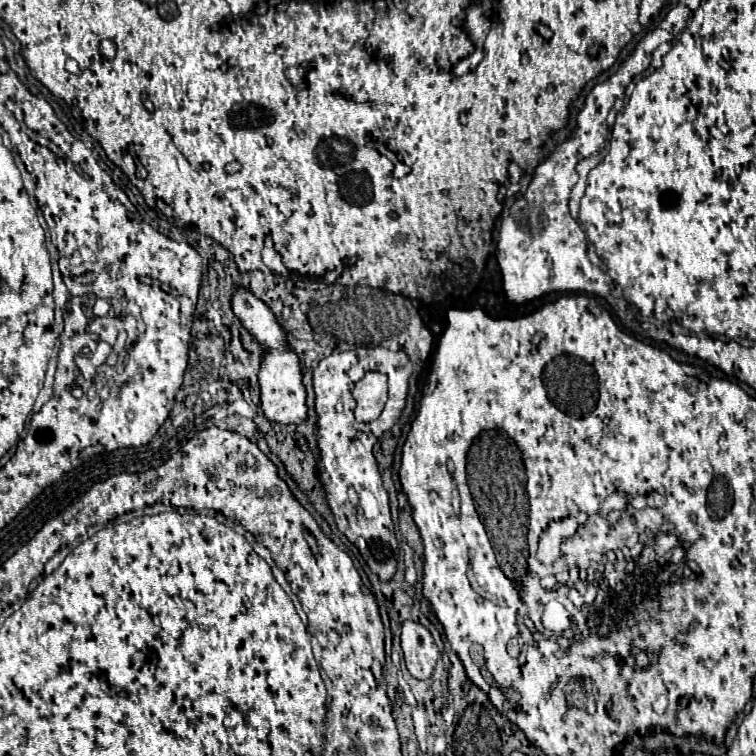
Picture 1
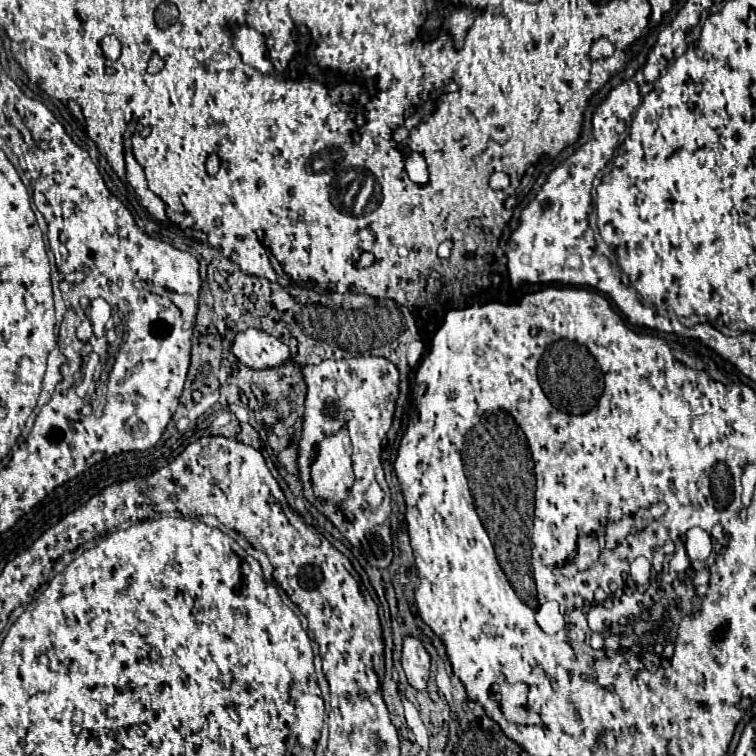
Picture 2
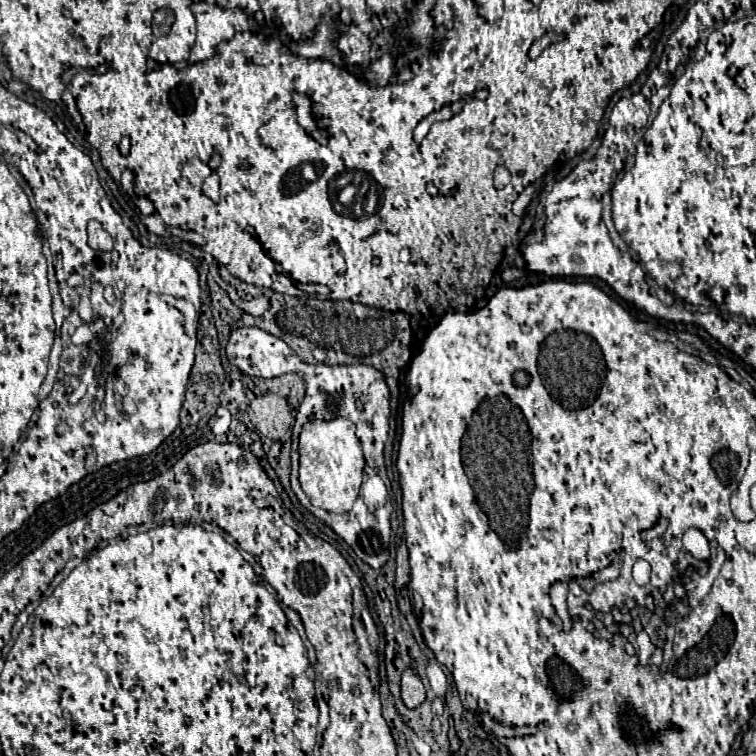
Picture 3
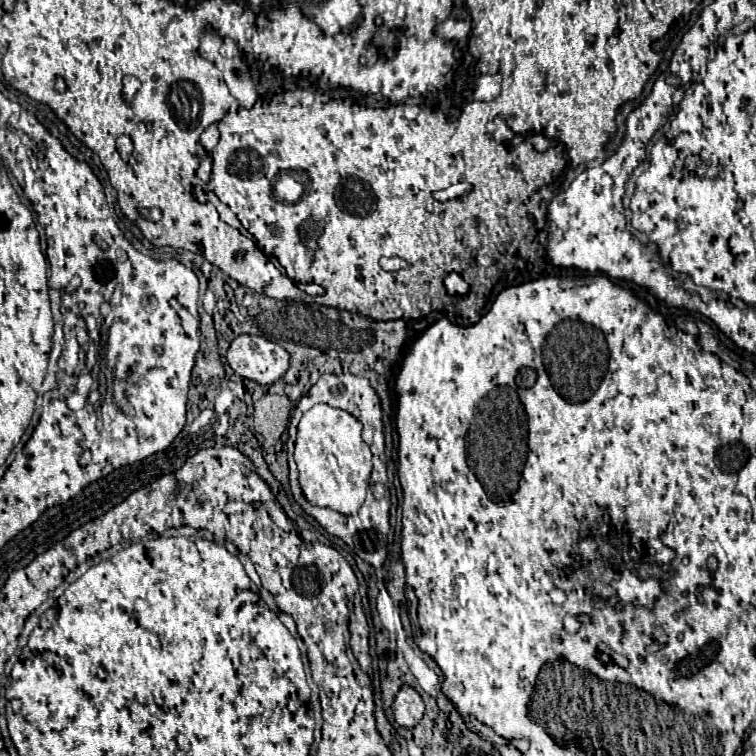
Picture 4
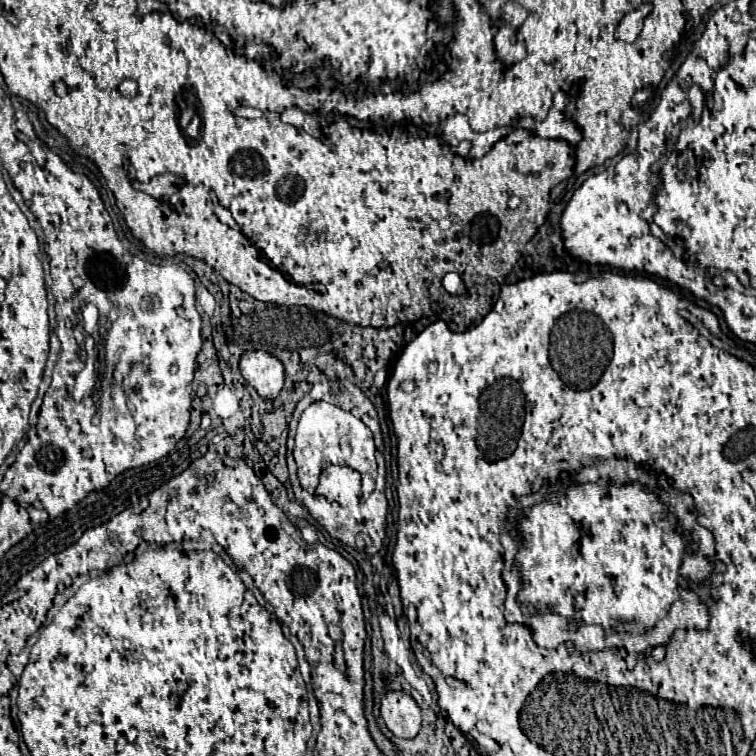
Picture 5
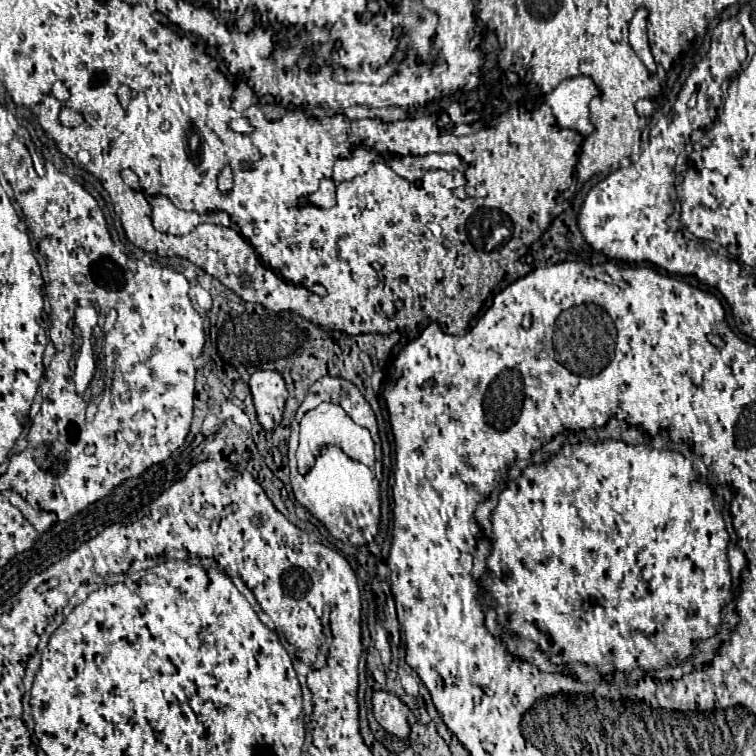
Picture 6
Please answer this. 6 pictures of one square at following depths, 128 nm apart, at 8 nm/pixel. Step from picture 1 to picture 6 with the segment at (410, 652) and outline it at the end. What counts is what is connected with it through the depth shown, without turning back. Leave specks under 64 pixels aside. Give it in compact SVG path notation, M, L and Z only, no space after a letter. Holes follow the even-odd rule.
M384 690L374 692L372 712L374 712L374 718L378 720L378 724L386 732L390 732L394 736L400 736L400 738L408 736L412 714L398 696L394 696L390 692L384 692Z

